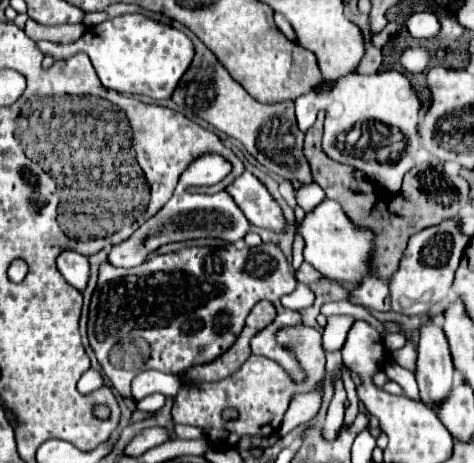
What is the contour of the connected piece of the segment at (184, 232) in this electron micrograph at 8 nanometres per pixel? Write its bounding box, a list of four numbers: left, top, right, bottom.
[107,166,249,266]

